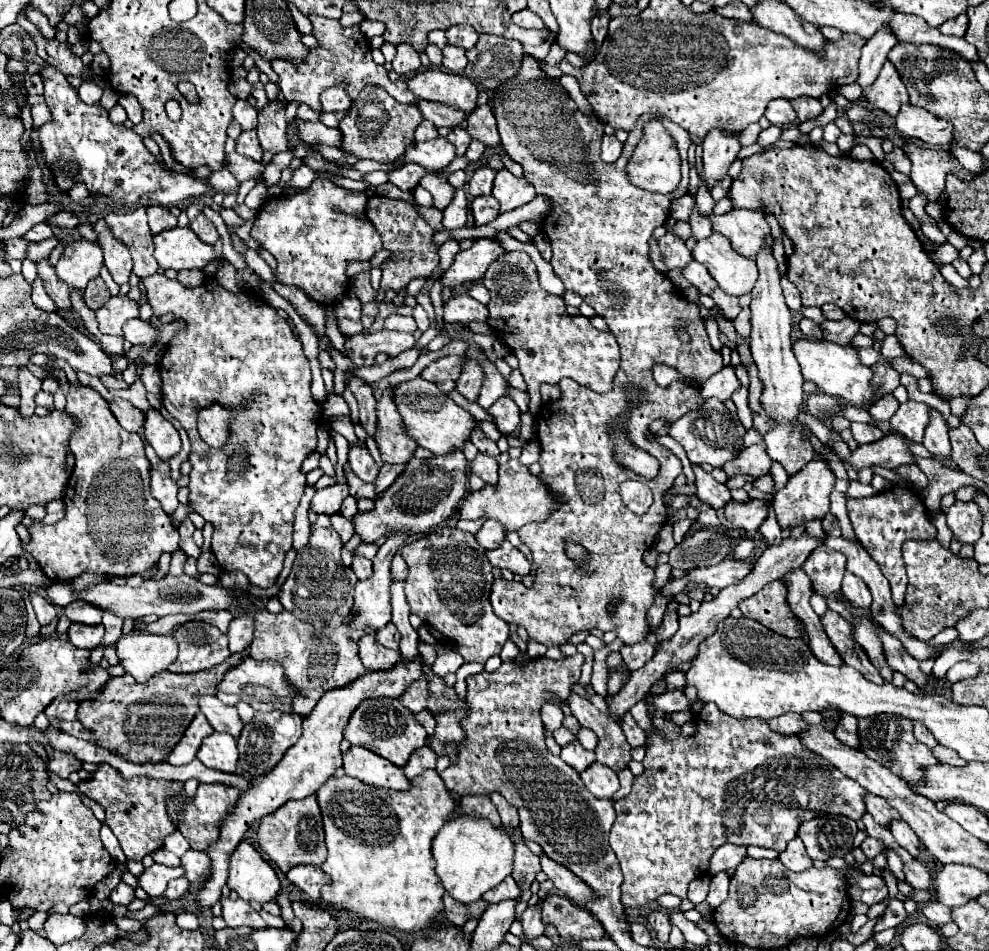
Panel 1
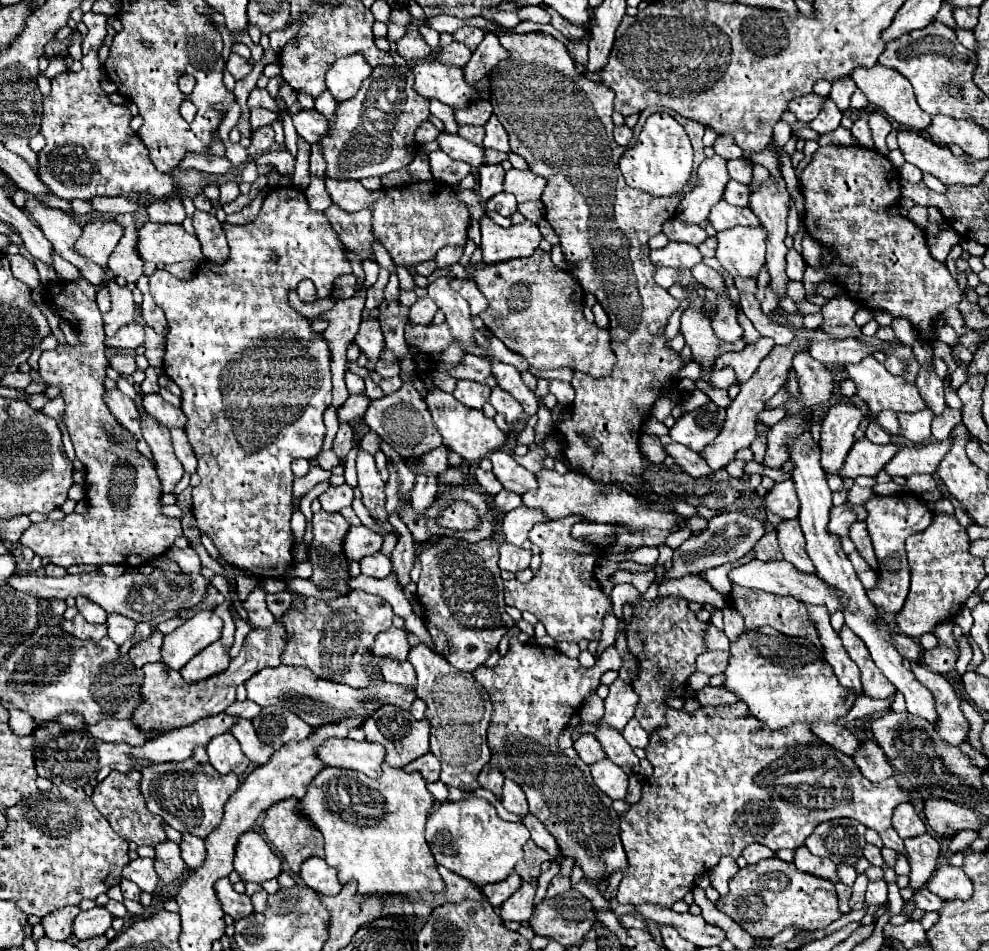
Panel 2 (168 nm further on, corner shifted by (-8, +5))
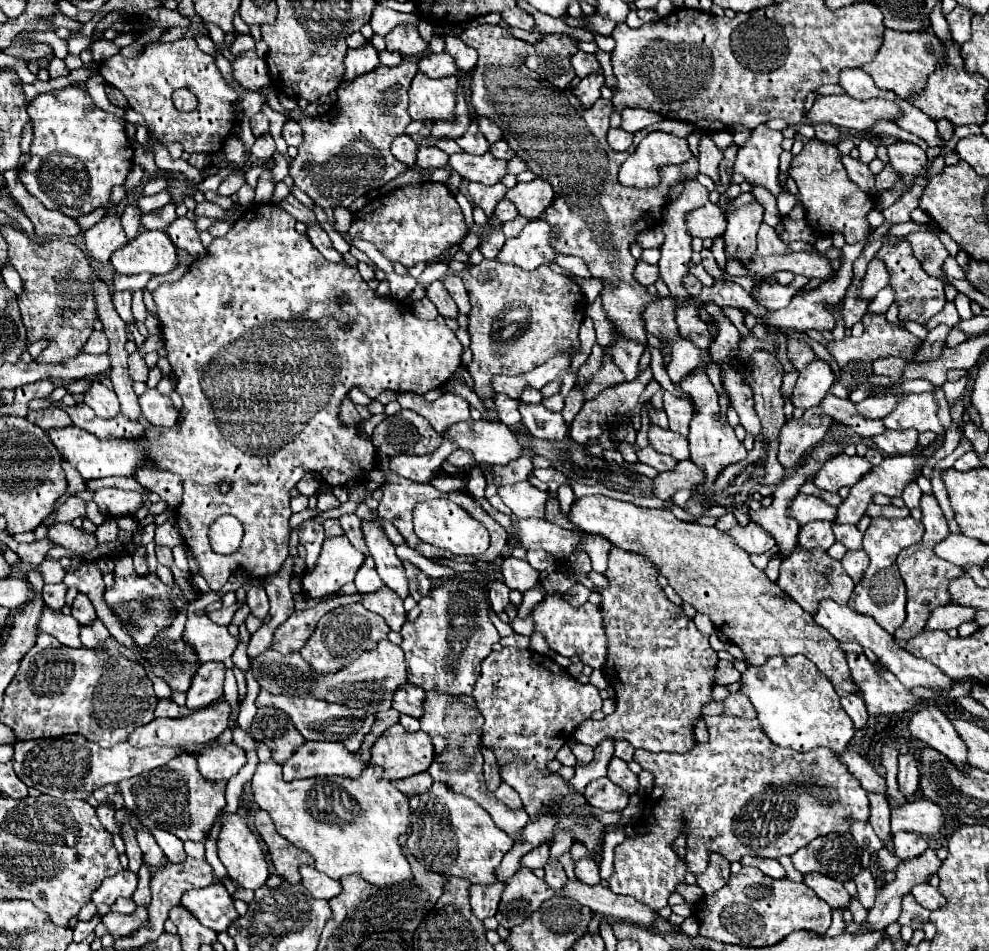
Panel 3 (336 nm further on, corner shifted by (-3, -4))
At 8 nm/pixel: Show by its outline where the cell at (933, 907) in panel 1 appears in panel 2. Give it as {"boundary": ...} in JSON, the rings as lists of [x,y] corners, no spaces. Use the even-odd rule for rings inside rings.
{"boundary":[[[920,888],[914,894],[914,906],[924,912],[936,912],[942,908],[942,900],[936,894],[932,894],[928,888]]]}

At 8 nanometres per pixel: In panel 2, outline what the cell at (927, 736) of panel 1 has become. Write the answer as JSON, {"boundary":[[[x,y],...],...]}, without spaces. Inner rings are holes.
{"boundary":[[[914,664],[912,672],[916,680],[924,684],[936,698],[936,710],[938,710],[936,732],[952,746],[966,742],[970,732],[970,722],[960,708],[960,698],[954,692],[952,684],[944,676],[932,672],[926,664]]]}

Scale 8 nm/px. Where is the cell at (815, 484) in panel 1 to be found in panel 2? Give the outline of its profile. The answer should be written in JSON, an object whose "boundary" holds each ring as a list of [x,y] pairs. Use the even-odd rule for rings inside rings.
{"boundary":[[[846,402],[834,404],[824,422],[822,422],[822,436],[820,436],[820,450],[822,450],[822,468],[826,472],[838,472],[844,464],[848,450],[854,444],[854,432],[858,430],[864,412],[860,406]]]}

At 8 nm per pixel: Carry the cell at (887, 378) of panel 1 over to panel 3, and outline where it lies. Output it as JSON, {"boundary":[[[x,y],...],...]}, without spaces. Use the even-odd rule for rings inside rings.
{"boundary":[[[885,357],[873,361],[873,375],[889,377],[891,381],[897,381],[903,377],[903,371],[907,367],[907,359],[903,357]]]}

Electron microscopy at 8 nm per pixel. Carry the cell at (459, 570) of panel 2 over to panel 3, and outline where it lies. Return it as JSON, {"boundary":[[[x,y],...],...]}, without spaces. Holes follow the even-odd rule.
{"boundary":[[[475,561],[475,577],[455,577],[455,579],[447,579],[441,581],[437,587],[433,587],[429,591],[429,595],[425,595],[417,605],[421,609],[419,617],[411,623],[405,623],[401,629],[403,635],[403,651],[405,651],[405,663],[407,663],[407,681],[415,683],[419,687],[423,687],[425,691],[429,691],[431,687],[439,687],[439,691],[447,691],[449,695],[461,695],[461,693],[471,693],[473,685],[477,681],[477,677],[481,675],[479,667],[481,661],[491,653],[493,643],[497,643],[501,637],[497,633],[497,629],[491,623],[491,603],[487,599],[487,563],[485,561]]]}

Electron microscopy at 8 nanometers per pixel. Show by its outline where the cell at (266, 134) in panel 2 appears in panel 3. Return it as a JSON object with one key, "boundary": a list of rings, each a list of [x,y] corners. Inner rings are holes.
{"boundary":[[[265,133],[265,135],[261,135],[259,139],[255,139],[255,143],[253,143],[253,147],[251,147],[251,153],[253,153],[253,157],[257,157],[257,159],[261,159],[261,161],[271,159],[273,153],[275,153],[275,143],[273,143],[271,133]]]}

